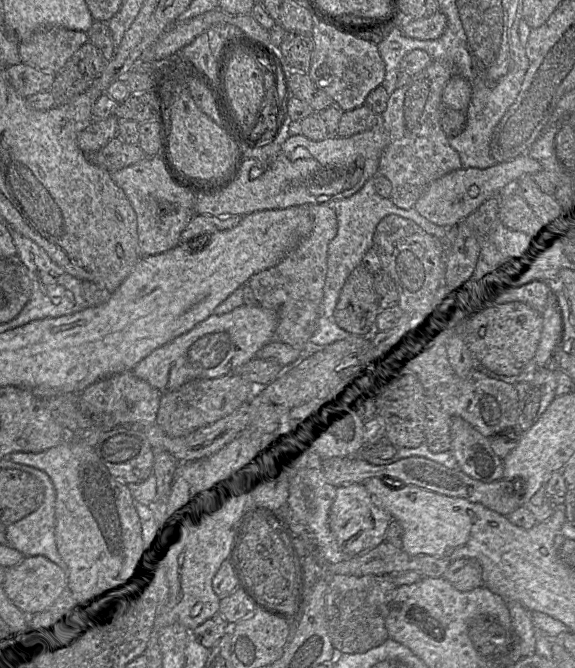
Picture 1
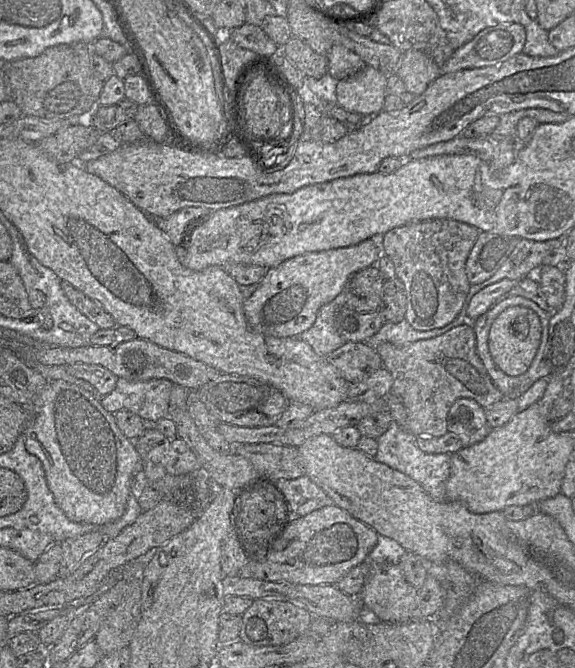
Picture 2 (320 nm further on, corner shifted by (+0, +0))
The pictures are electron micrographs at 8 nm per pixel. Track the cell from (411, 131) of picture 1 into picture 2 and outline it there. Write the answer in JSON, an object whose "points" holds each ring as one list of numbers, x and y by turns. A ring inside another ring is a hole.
{"points":[[503,23,481,31,442,65,442,74,464,69,483,68,500,64,523,51,525,28,517,23]]}

